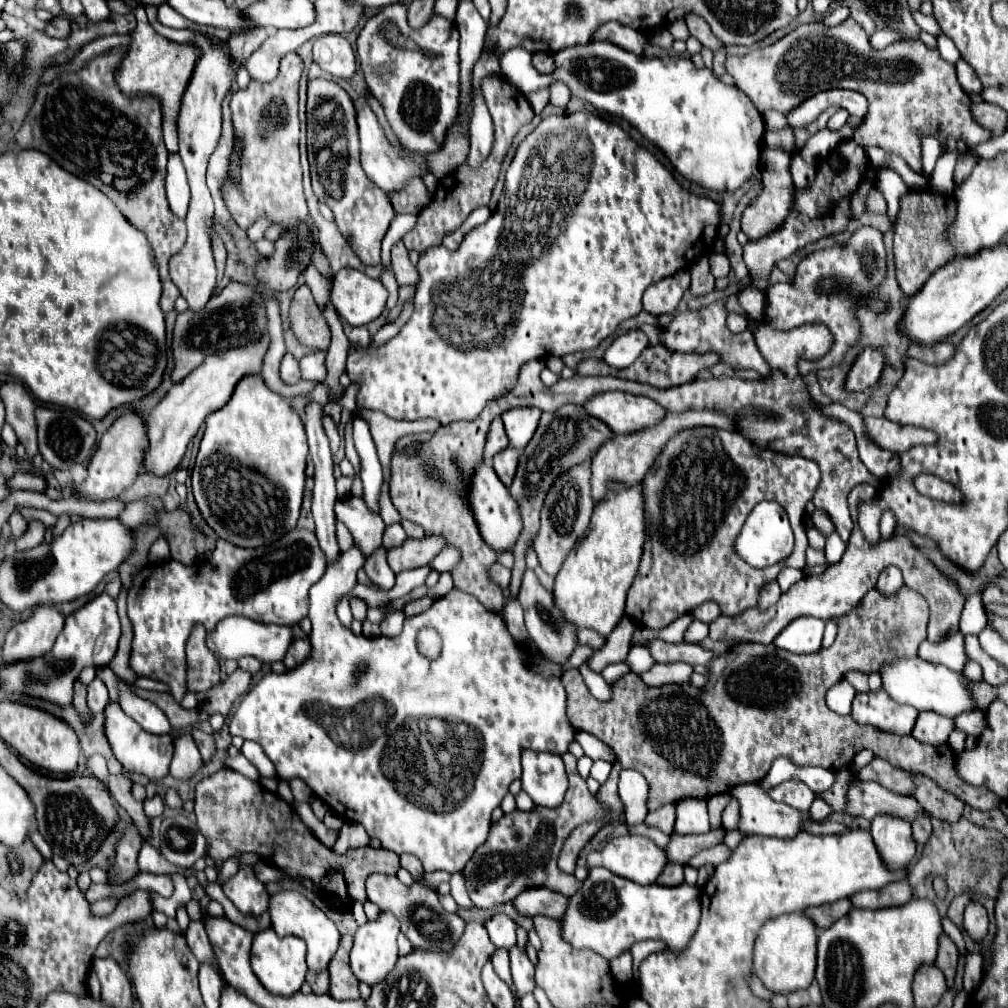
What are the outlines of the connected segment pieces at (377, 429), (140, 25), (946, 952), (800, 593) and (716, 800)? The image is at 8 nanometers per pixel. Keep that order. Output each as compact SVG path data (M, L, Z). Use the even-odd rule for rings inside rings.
M373 412L373 414L361 414L363 420L369 420L369 426L371 426L371 434L373 434L373 440L375 440L375 446L377 446L377 456L379 456L379 462L383 466L383 480L389 484L391 480L391 450L395 448L395 442L405 436L407 432L415 432L415 430L421 430L431 434L433 430L439 428L439 422L433 422L433 420L421 420L421 422L401 422L401 420L393 420L389 418L387 414L381 414L381 412Z
M137 6L134 9L134 15L137 20L137 28L131 34L133 42L129 46L129 54L125 56L121 68L117 70L115 78L117 84L121 86L121 90L127 96L133 94L145 94L151 92L157 98L161 98L161 106L163 106L163 134L165 134L165 146L170 153L178 152L177 148L177 116L179 116L179 108L181 108L181 98L183 92L187 90L187 84L193 76L195 64L201 58L203 50L197 42L183 42L177 44L161 34L157 34L151 24L147 22L147 14L145 8Z
M943 932L943 934L939 936L939 950L937 950L937 960L935 960L935 964L943 970L945 980L947 980L947 986L953 986L955 968L957 968L957 958L959 958L959 952L957 952L955 942Z
M855 486L853 492L849 494L849 509L854 523L851 533L849 546L841 558L839 564L829 566L821 576L809 576L799 580L797 584L793 584L787 592L781 594L779 602L767 610L745 610L745 614L739 614L737 618L725 618L719 616L713 622L713 640L725 640L725 642L759 642L759 644L771 644L773 638L797 616L801 614L809 614L809 616L817 616L823 620L829 618L837 618L841 614L851 612L861 598L875 588L877 576L885 566L897 566L903 572L903 580L905 586L909 586L911 590L917 590L919 594L923 594L931 606L931 620L927 626L927 640L937 644L947 640L949 636L953 636L959 630L959 616L965 604L965 596L959 592L957 582L949 580L943 572L939 572L935 568L935 564L923 554L919 552L919 548L909 540L909 536L905 534L897 534L891 538L881 538L879 544L869 544L858 526L858 510L857 506L863 500L873 500L875 498L875 490L873 486Z
M725 792L725 794L717 794L717 796L711 796L707 802L709 802L709 818L711 818L711 826L719 826L721 824L721 814L727 806L727 802L731 800L731 796Z

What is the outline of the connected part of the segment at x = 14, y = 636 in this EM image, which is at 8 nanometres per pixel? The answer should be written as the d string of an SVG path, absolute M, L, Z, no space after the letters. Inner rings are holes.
M39 606L33 616L17 622L5 640L3 662L43 658L65 626L65 616L55 606Z

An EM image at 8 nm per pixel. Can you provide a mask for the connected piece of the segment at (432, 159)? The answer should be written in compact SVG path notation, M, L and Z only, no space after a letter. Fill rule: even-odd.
M461 124L451 126L443 148L427 156L427 168L435 178L443 178L451 174L457 166L461 166L467 160L467 154L469 154L469 128Z

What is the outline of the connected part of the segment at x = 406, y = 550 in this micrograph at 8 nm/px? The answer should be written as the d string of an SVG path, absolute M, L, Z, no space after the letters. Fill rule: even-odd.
M425 536L423 540L407 538L401 546L387 550L387 564L393 570L393 574L427 566L429 560L433 560L435 554L441 552L441 548L445 548L443 538L429 538L429 536Z

